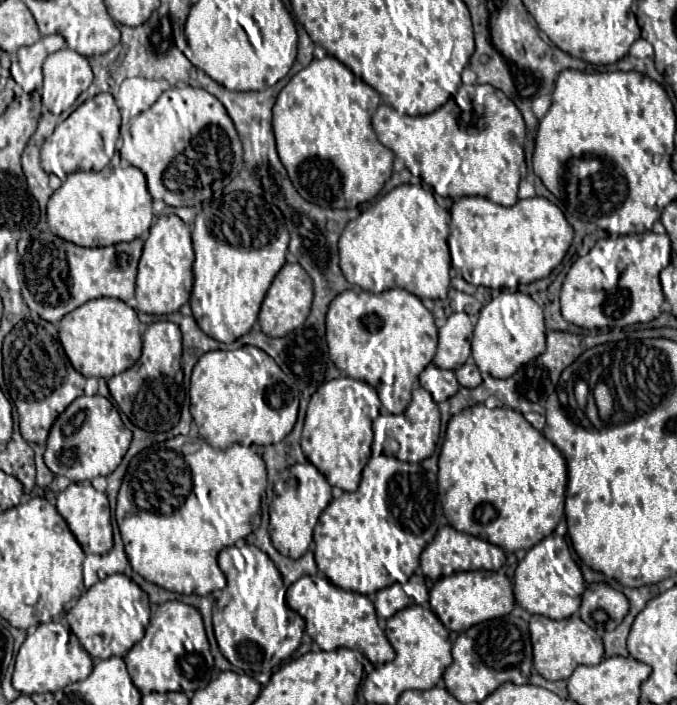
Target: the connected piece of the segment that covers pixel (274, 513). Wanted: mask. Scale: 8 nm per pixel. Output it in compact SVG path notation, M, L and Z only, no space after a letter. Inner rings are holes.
M292 465L286 471L282 471L278 483L274 485L276 497L274 497L270 515L270 537L274 541L274 547L286 555L286 557L302 557L306 549L312 543L312 531L320 517L320 513L326 509L326 505L332 499L332 487L328 485L326 477L314 469L314 465Z

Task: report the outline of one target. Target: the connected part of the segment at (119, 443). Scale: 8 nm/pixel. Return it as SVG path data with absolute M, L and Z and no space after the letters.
M82 395L74 399L54 421L48 433L44 463L54 475L64 475L70 481L110 475L120 465L130 441L132 433L124 427L118 409L106 397Z

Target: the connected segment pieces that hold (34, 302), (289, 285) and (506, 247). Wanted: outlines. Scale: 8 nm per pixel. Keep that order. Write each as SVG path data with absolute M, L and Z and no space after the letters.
M40 233L32 239L28 239L26 245L20 245L20 261L22 261L22 271L24 271L24 285L22 285L22 297L30 311L36 311L42 319L50 323L58 323L66 313L74 311L82 303L98 297L116 297L122 301L128 301L134 297L134 287L136 287L136 265L140 261L144 247L144 239L134 239L130 243L118 243L110 247L78 247L74 243L68 243L52 233Z
M286 263L276 279L272 281L266 297L264 297L264 303L262 303L262 309L260 309L260 315L258 315L258 323L262 327L262 333L270 335L270 337L284 337L288 335L290 331L298 329L308 313L310 313L310 305L312 305L312 281L310 281L310 275L298 265L298 263Z
M460 197L454 201L450 214L451 266L476 287L516 289L522 283L548 277L564 259L574 235L564 213L544 197L522 199L512 207L496 205L484 197Z

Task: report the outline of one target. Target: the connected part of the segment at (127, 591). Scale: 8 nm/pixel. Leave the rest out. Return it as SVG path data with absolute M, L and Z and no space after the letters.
M118 573L92 585L68 611L66 621L92 659L108 659L114 655L124 657L132 645L142 639L150 621L150 601L144 591L140 595L140 587L134 585L134 581Z

